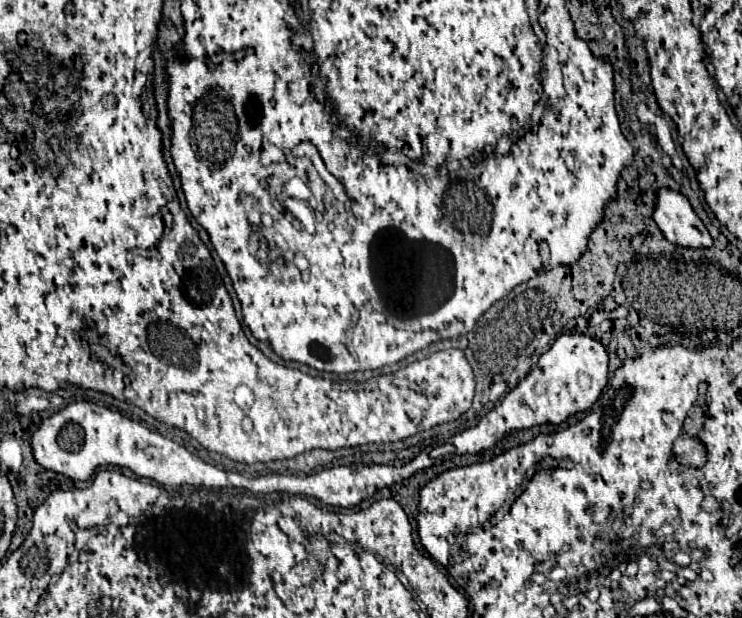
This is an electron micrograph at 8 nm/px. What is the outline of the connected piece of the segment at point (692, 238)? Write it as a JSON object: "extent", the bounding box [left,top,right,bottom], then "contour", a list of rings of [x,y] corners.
{"extent":[653,191,713,249],"contour":[[[661,191],[661,195],[657,195],[657,211],[653,213],[653,219],[665,239],[673,245],[691,249],[713,247],[707,227],[697,217],[687,197],[677,191]]]}

